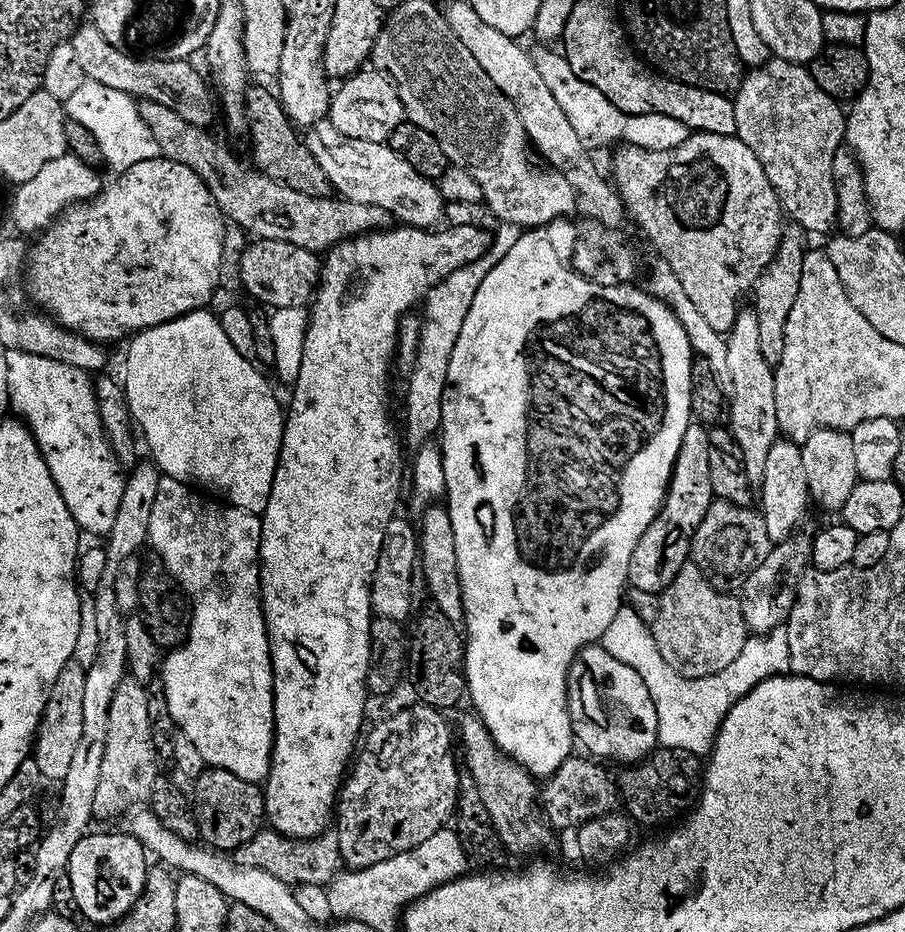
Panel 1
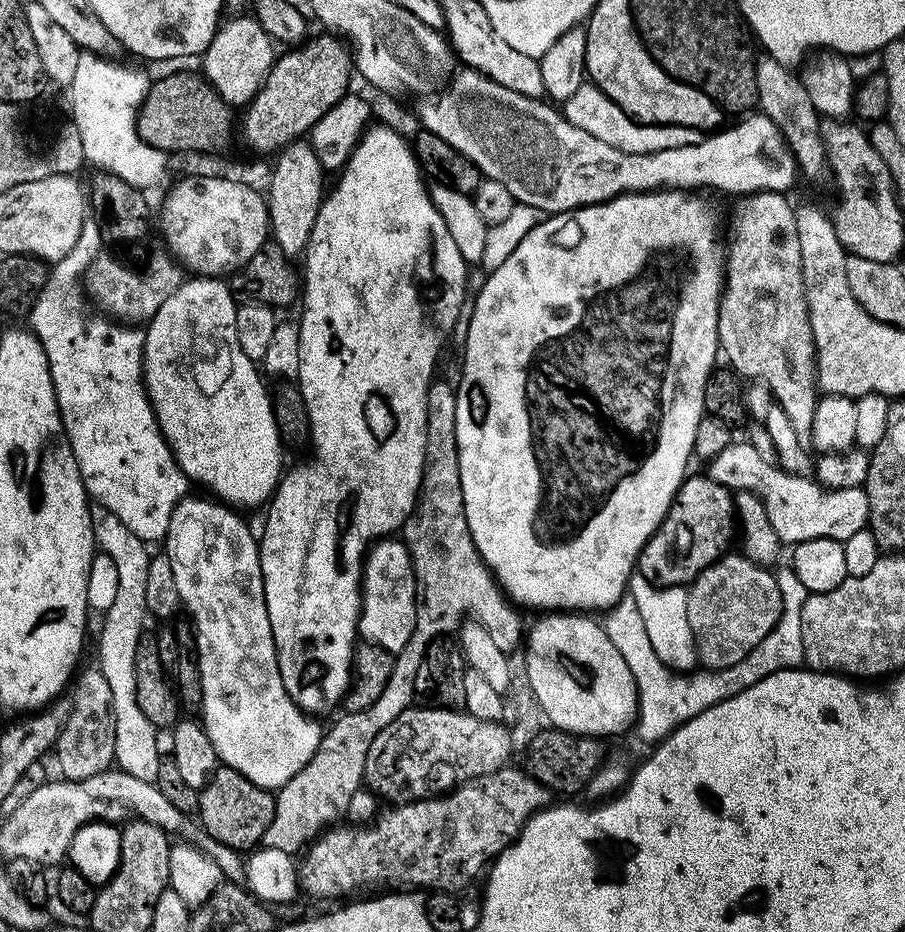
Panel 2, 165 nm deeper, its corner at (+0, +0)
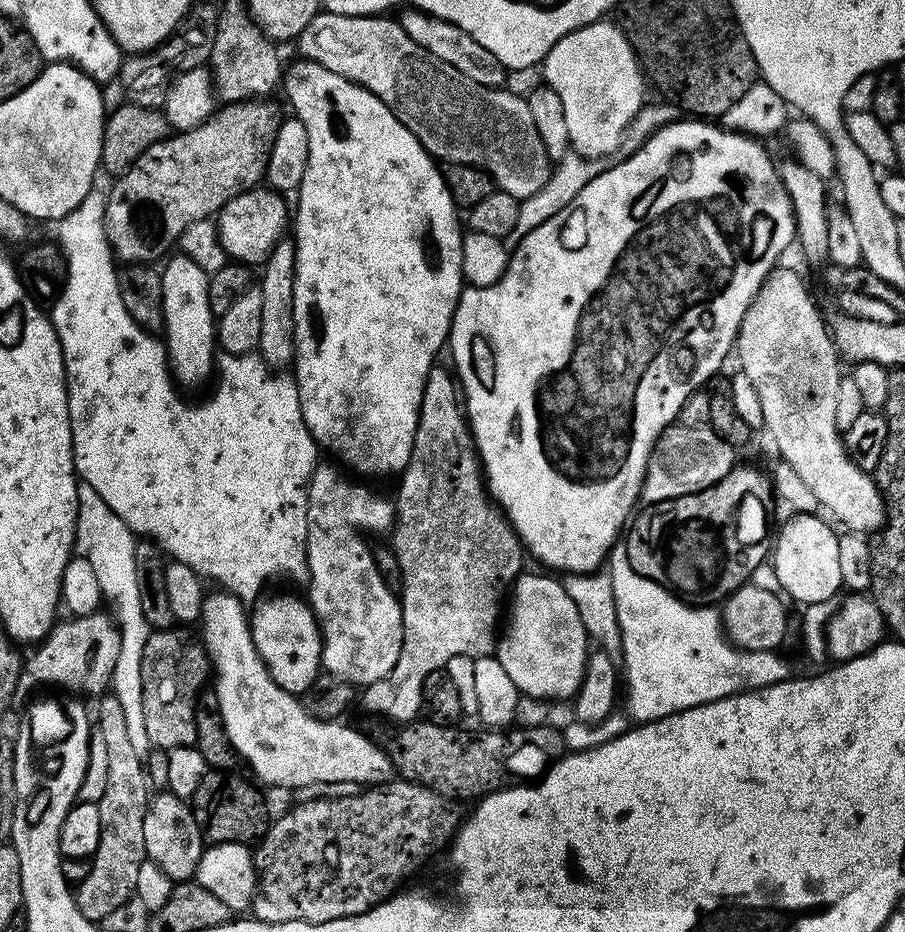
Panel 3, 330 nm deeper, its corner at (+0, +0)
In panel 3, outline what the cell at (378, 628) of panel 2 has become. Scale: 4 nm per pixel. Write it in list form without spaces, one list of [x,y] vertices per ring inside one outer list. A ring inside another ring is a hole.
[[[317,463],[308,481],[308,543],[304,545],[308,576],[306,598],[320,622],[324,642],[323,671],[356,686],[367,686],[378,682],[378,678],[386,678],[386,674],[394,670],[394,662],[398,662],[402,650],[404,623],[397,593],[388,589],[367,542],[356,533],[356,528],[364,528],[372,520],[364,501],[371,498],[372,492],[364,484],[355,484],[351,475],[343,476],[339,472],[341,469],[333,464]]]

